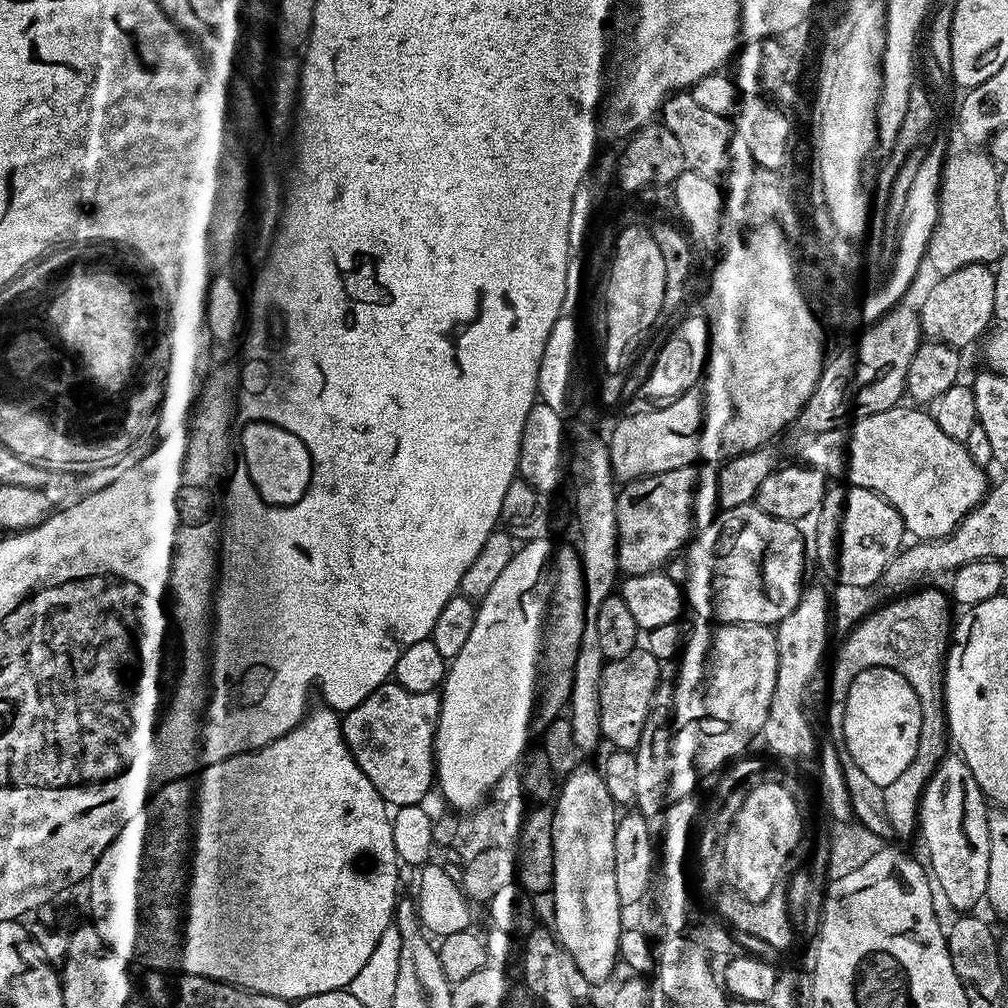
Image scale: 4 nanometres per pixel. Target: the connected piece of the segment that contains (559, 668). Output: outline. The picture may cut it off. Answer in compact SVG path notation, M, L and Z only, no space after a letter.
M551 539L530 540L521 543L516 549L514 558L510 558L510 566L502 570L502 575L495 580L490 594L486 594L484 600L479 601L476 617L474 618L474 630L470 630L470 638L458 654L451 657L448 665L448 672L444 675L442 691L440 697L440 721L436 727L436 779L438 792L444 795L444 800L452 809L460 814L475 813L480 803L492 792L492 787L507 774L515 769L523 761L529 751L528 743L532 740L532 735L543 733L545 728L565 711L569 703L569 696L572 688L572 671L575 666L575 658L579 650L579 642L582 638L584 622L584 578L581 568L579 551L575 547L560 548L556 552L556 557L552 560Z

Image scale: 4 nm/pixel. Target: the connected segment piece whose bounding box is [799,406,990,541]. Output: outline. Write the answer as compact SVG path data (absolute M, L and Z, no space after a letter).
M920 406L904 407L882 410L882 414L870 414L846 428L808 436L800 448L799 459L809 468L823 470L829 477L845 476L851 487L878 493L890 506L894 506L894 510L898 510L909 537L917 541L943 540L988 495L990 480L984 477L985 469L973 462L961 441L938 430L938 422L934 422L931 411Z

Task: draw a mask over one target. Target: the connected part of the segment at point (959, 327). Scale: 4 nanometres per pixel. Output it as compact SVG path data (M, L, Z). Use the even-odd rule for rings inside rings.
M984 264L966 266L954 274L939 277L919 305L921 333L952 347L966 348L978 336L983 337L994 320L995 271Z

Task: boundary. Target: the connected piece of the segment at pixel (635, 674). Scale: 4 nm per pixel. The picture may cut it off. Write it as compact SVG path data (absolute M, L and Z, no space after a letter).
M637 646L626 658L605 663L601 670L601 686L598 694L601 704L601 734L613 749L634 750L640 744L646 718L657 699L656 687L660 684L661 661L648 652L647 647Z

